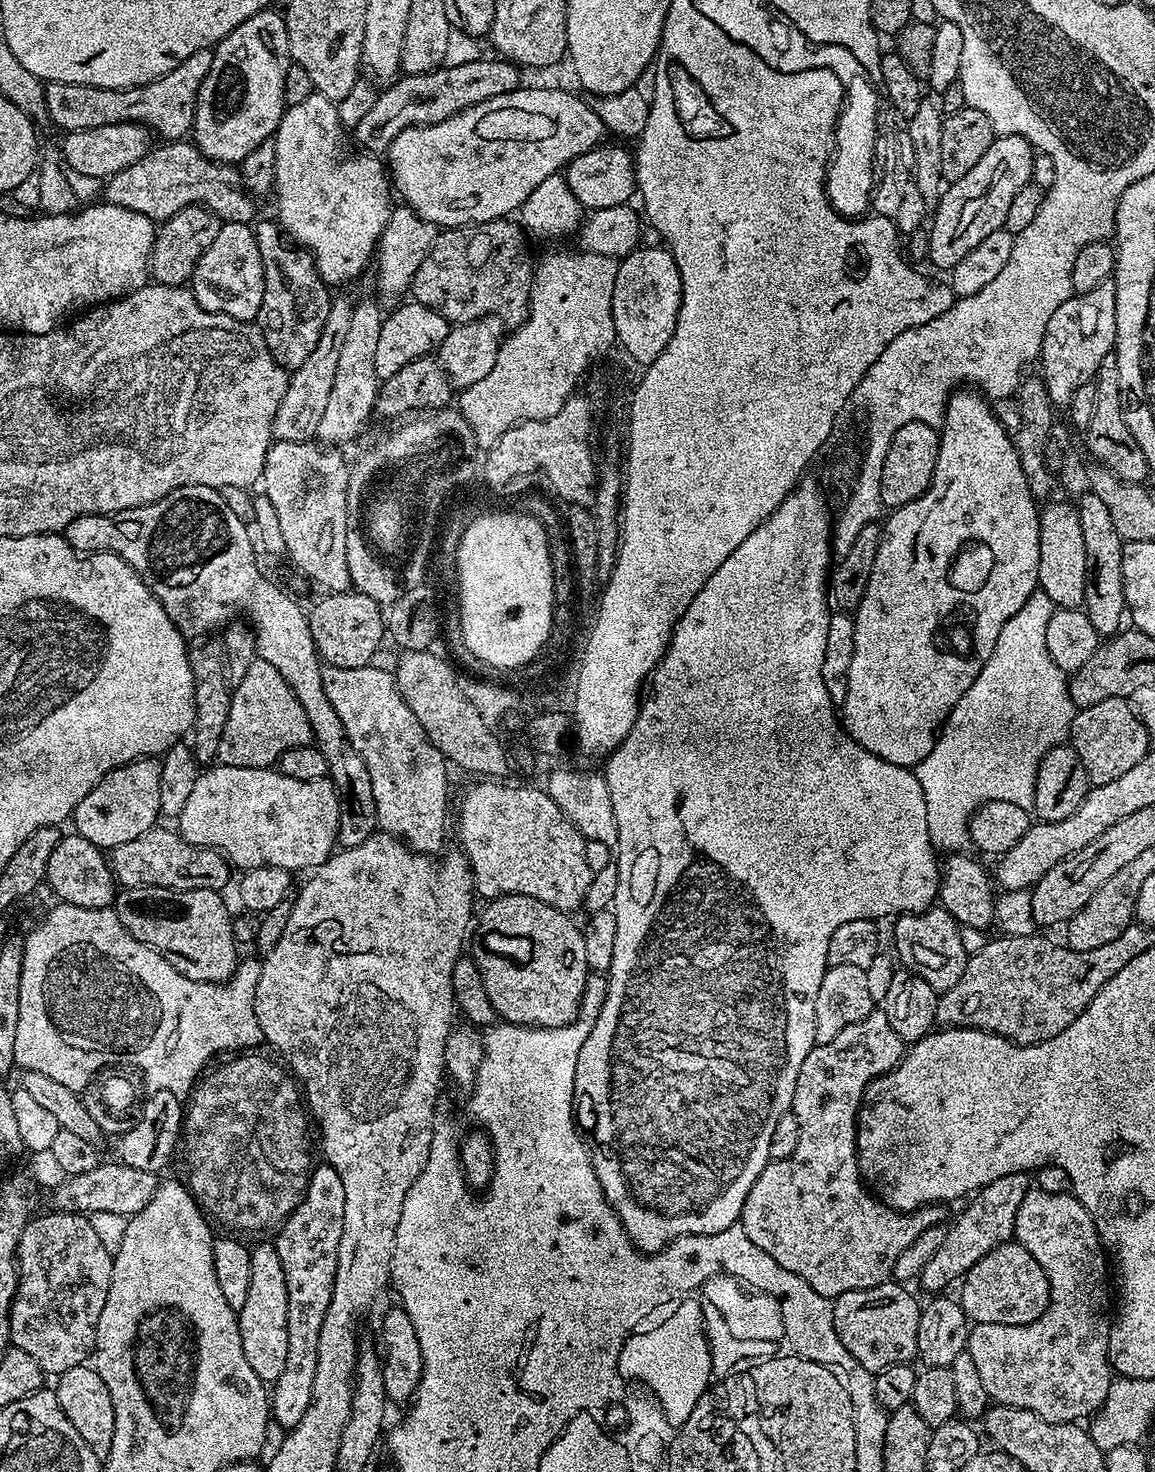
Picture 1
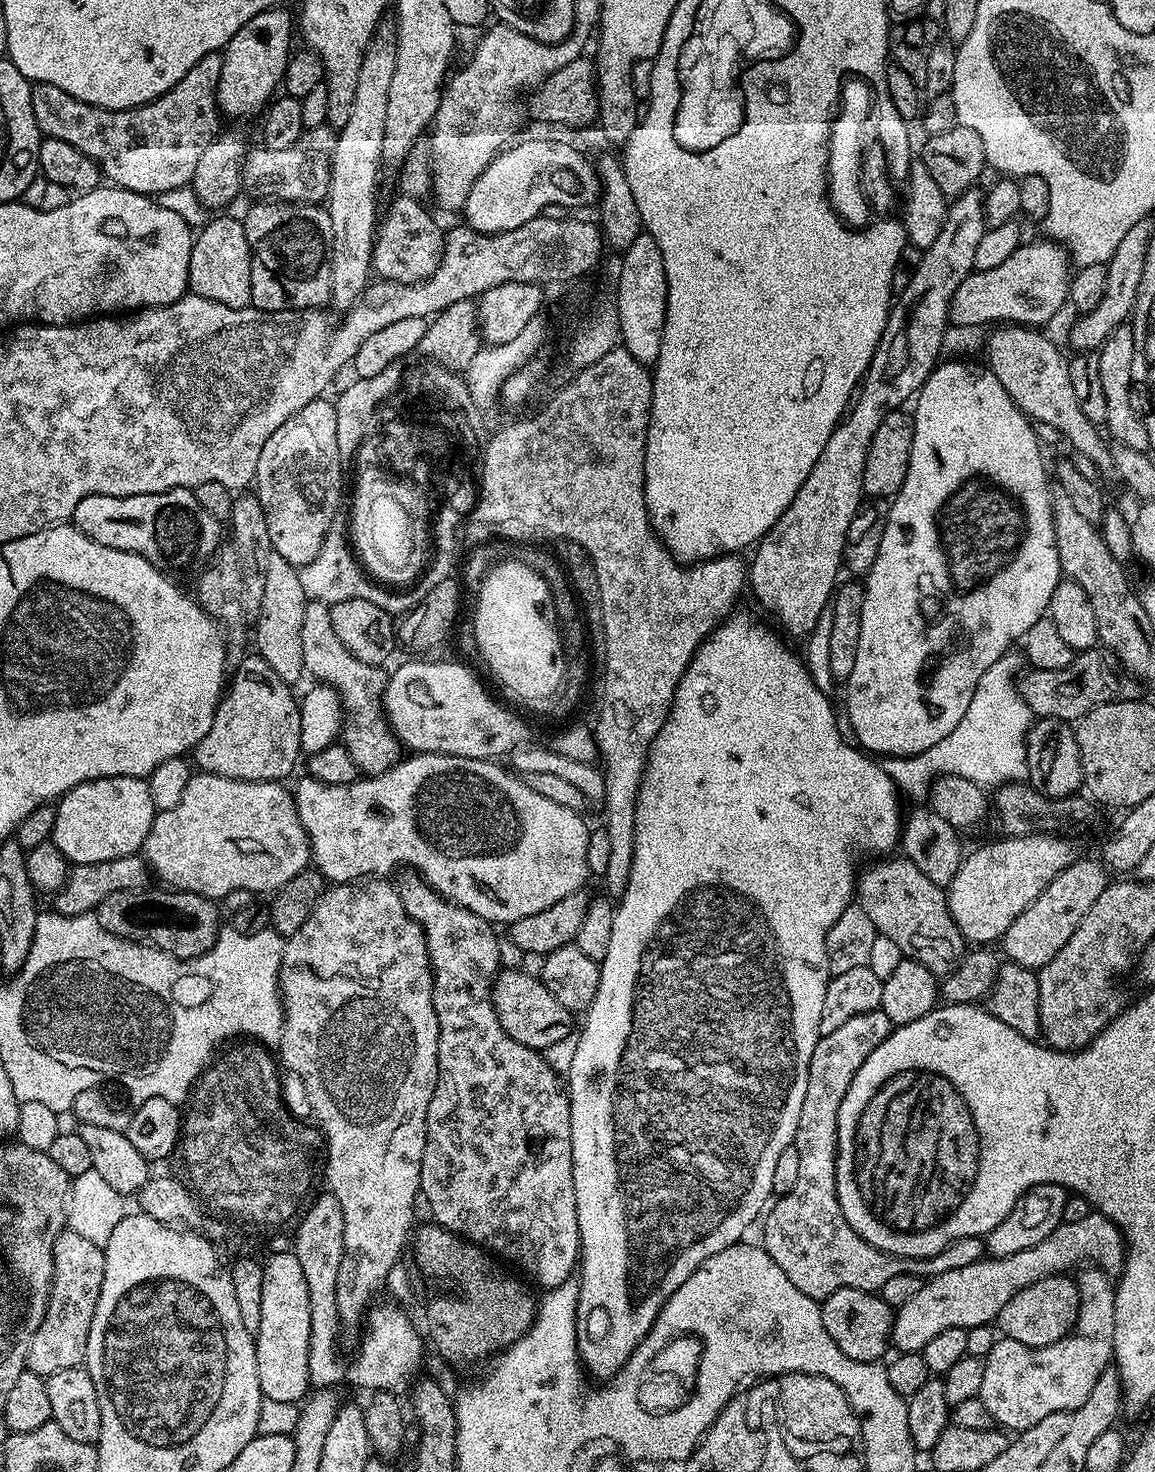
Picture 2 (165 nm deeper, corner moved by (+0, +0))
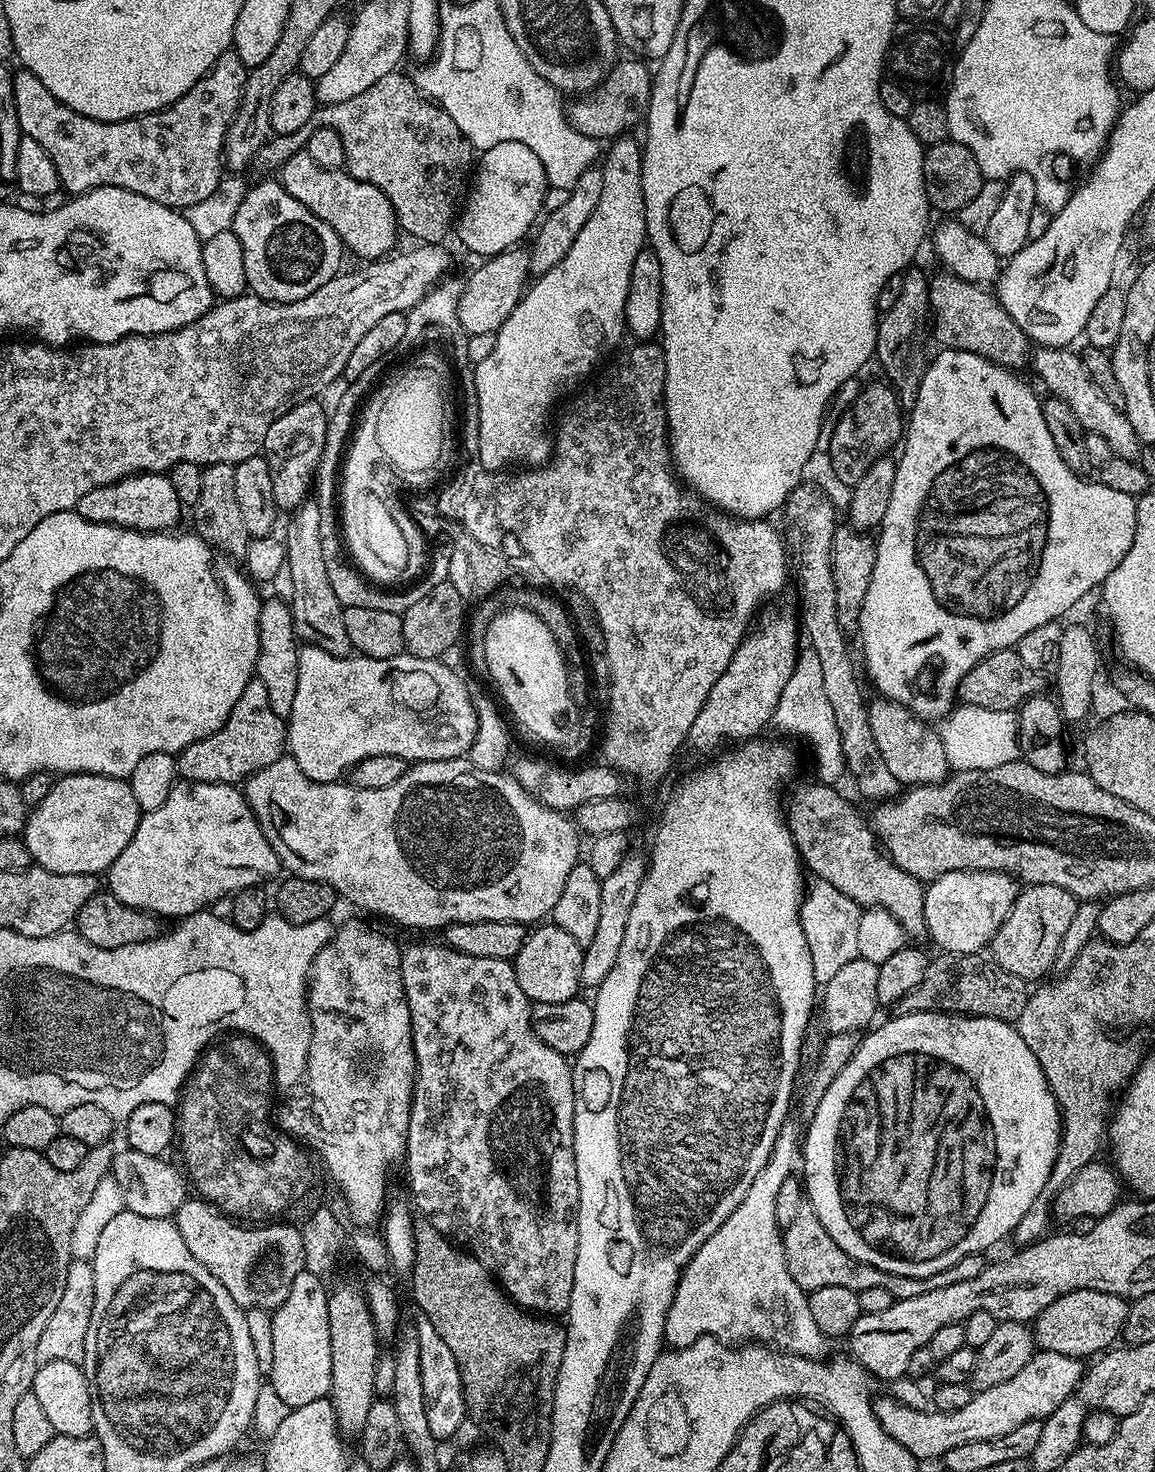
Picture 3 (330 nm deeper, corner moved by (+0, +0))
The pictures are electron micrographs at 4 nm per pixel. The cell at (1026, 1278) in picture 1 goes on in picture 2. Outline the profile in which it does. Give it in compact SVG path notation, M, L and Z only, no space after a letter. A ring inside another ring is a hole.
M1071 1275L1047 1276L1018 1290L1018 1294L1014 1294L1010 1302L1002 1306L994 1324L1007 1339L1014 1342L1022 1342L1031 1348L1050 1346L1071 1333L1072 1327L1076 1325L1079 1305L1078 1286Z

